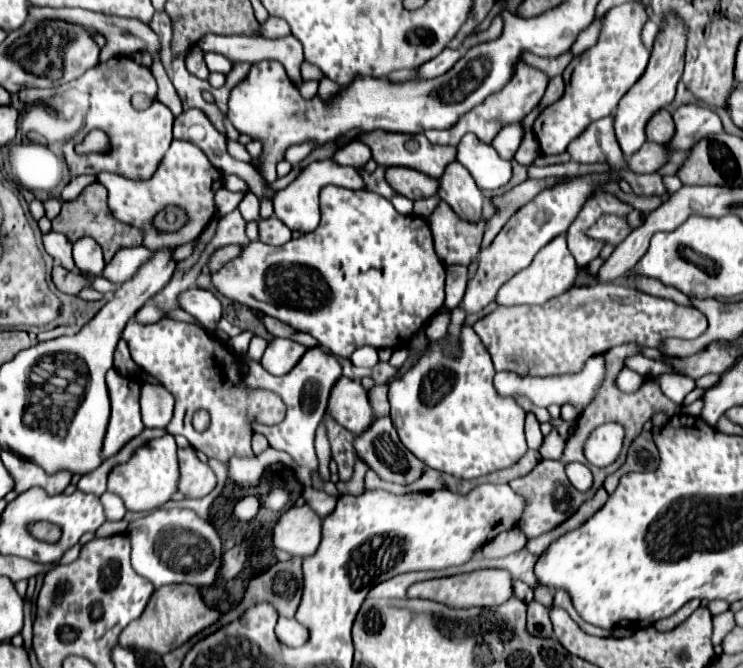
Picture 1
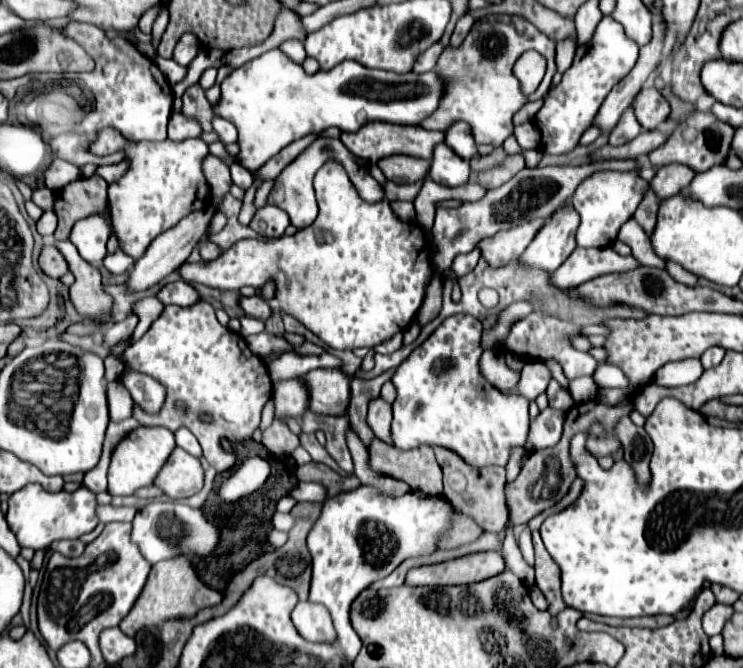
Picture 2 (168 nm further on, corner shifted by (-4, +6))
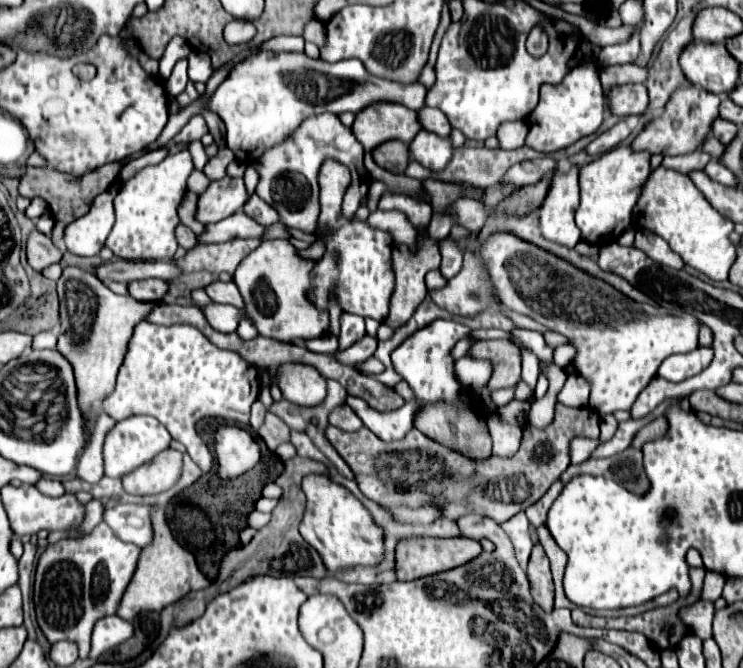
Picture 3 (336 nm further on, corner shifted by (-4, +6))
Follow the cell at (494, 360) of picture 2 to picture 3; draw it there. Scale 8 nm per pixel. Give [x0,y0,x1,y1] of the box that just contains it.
[456,356,494,388]

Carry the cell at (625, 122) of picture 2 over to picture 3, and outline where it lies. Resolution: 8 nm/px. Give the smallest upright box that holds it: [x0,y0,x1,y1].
[586,120,630,156]

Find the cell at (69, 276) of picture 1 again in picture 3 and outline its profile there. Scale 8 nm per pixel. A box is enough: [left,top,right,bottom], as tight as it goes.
[26,230,62,272]

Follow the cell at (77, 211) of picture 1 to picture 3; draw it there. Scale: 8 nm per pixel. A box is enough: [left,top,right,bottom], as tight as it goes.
[20,162,120,242]

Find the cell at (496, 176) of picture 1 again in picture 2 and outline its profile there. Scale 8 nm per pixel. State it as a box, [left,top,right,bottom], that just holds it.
[444,122,476,160]

